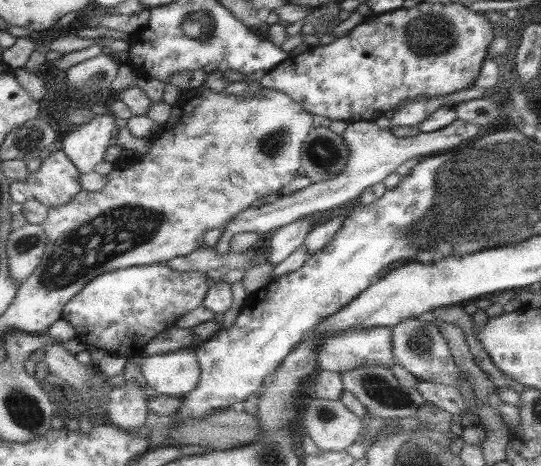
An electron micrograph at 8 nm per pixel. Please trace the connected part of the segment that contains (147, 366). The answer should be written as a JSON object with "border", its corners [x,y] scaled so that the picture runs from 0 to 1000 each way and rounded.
{"border":[[[359,747],[281,764],[244,764],[235,770],[255,790],[266,830],[281,833],[290,848],[335,856],[364,822],[368,785]]]}

